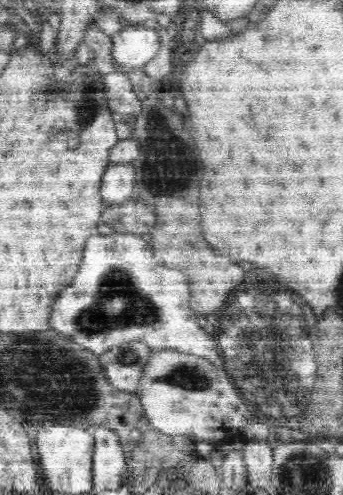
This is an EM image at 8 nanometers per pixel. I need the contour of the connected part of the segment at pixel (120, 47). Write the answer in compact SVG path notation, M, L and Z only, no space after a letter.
M145 23L142 25L135 25L135 26L123 26L114 31L112 37L113 42L113 49L109 52L110 60L115 61L117 65L119 65L118 70L123 71L124 69L130 69L138 67L143 67L149 60L154 58L155 55L158 54L160 47L162 46L162 42L159 41L159 31L160 27L157 26L156 23Z

